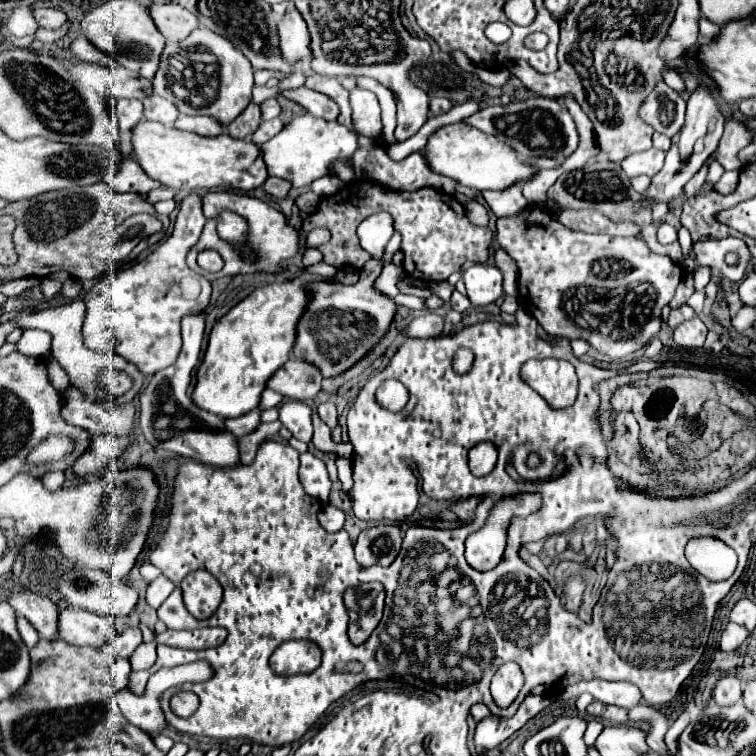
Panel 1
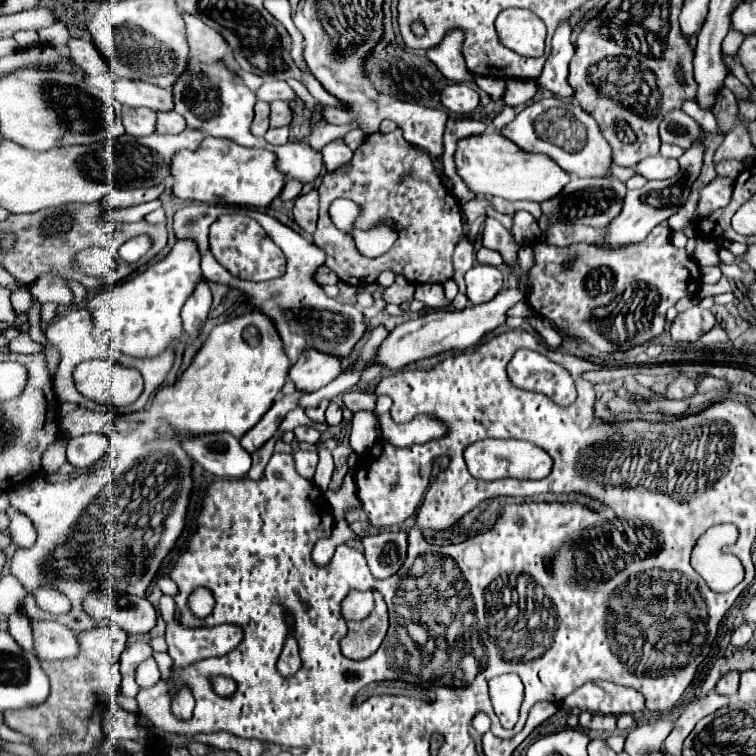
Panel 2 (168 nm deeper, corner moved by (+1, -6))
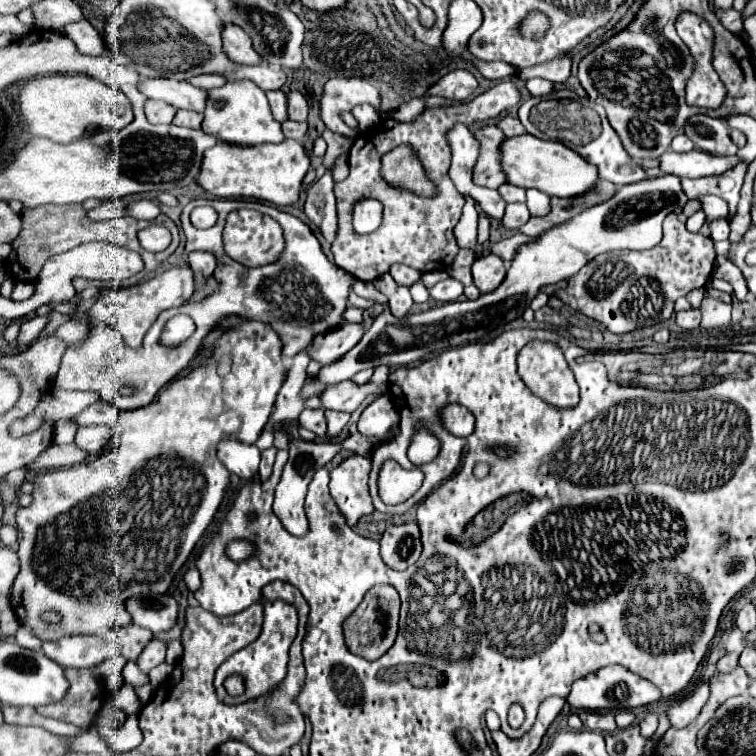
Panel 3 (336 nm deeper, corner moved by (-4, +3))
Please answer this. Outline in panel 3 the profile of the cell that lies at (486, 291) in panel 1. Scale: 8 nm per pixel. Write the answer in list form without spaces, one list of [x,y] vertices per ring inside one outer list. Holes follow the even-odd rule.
[[[494,253],[480,255],[472,265],[472,275],[474,275],[474,285],[480,289],[480,293],[490,293],[502,283],[506,275],[506,265]]]

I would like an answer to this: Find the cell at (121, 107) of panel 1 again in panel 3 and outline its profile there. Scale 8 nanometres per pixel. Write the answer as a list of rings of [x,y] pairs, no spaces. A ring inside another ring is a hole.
[[[148,99],[146,105],[144,105],[144,113],[146,113],[146,119],[150,123],[154,123],[154,125],[158,125],[158,123],[166,123],[168,125],[168,123],[172,123],[172,117],[174,117],[176,109],[172,105],[168,105],[168,103]]]

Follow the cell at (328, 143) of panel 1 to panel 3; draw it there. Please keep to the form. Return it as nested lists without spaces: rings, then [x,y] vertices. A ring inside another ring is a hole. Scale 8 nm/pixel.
[[[234,81],[216,89],[208,89],[208,101],[204,109],[202,129],[214,133],[220,141],[238,145],[258,145],[258,143],[280,143],[284,141],[280,123],[272,119],[266,95],[258,85],[250,81]]]

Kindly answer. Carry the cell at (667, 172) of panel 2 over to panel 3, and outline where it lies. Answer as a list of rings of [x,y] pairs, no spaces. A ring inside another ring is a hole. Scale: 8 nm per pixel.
[[[692,149],[688,153],[676,153],[676,151],[666,151],[660,155],[660,169],[664,173],[672,173],[676,177],[708,177],[708,175],[718,175],[738,163],[738,157],[714,157],[708,155],[706,151]]]

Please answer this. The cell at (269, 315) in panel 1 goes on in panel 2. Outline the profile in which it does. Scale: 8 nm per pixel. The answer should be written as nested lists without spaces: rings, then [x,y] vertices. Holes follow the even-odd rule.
[[[255,310],[215,326],[207,336],[207,340],[203,342],[203,346],[193,356],[189,368],[177,378],[175,384],[169,384],[163,390],[159,390],[161,396],[153,398],[153,406],[149,410],[135,414],[115,414],[115,412],[103,414],[103,412],[93,412],[89,408],[77,408],[69,416],[65,416],[61,420],[61,430],[67,432],[69,436],[79,436],[85,432],[101,432],[109,438],[109,442],[121,442],[121,446],[115,446],[117,456],[111,462],[111,482],[103,482],[103,486],[95,488],[93,482],[93,486],[89,488],[85,484],[79,484],[79,478],[51,484],[45,482],[43,476],[35,476],[33,480],[9,492],[11,506],[29,516],[37,530],[37,542],[31,548],[19,548],[11,560],[11,574],[23,584],[27,592],[19,610],[29,620],[57,620],[79,634],[101,626],[101,622],[95,622],[89,614],[85,614],[83,610],[85,594],[113,588],[145,596],[163,560],[167,558],[167,554],[171,552],[171,548],[185,530],[189,498],[193,494],[193,478],[191,478],[193,460],[189,460],[187,452],[181,448],[181,438],[177,438],[175,434],[201,436],[201,434],[229,432],[235,438],[241,438],[241,434],[245,434],[245,430],[251,430],[269,410],[275,396],[281,392],[281,388],[287,382],[289,366],[291,366],[289,358],[283,352],[283,344],[273,322],[265,314]],[[251,324],[253,324],[253,342],[247,340],[245,336],[247,330],[251,330]],[[57,546],[61,546],[61,554],[53,554]],[[41,586],[63,592],[71,602],[71,610],[61,616],[43,612],[33,598],[33,590]]]

